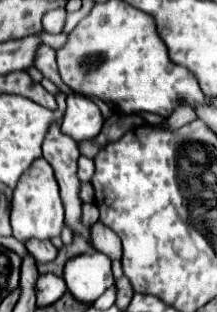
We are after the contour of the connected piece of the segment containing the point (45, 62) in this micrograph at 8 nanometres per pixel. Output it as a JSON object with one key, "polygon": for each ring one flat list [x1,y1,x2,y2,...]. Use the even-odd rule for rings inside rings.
{"polygon":[[47,45,39,47,39,53,35,57,34,66,43,74,45,78,53,81,53,83,66,95,74,93,72,89,65,85,58,72,58,67,55,59,55,51]]}

